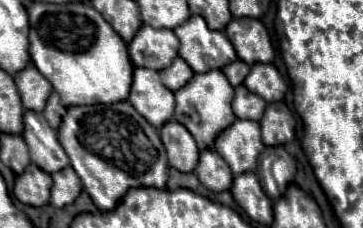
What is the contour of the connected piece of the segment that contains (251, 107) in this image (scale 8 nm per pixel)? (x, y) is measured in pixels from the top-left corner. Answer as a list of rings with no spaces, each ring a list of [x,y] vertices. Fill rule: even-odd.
[[[245,85],[235,87],[235,97],[233,97],[233,113],[239,119],[255,119],[259,121],[267,103],[259,95],[253,95]]]

